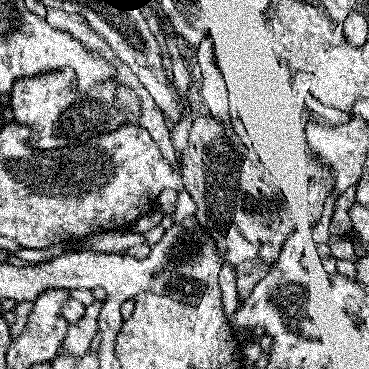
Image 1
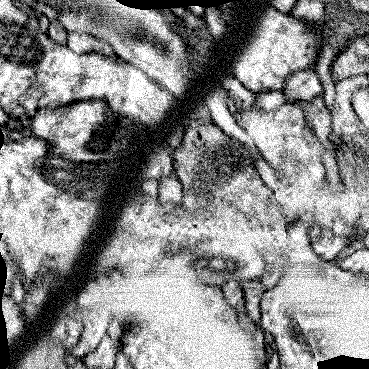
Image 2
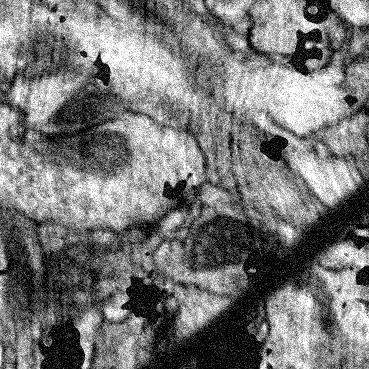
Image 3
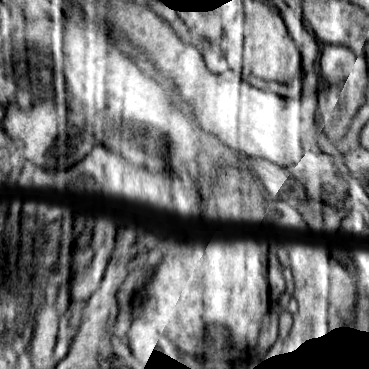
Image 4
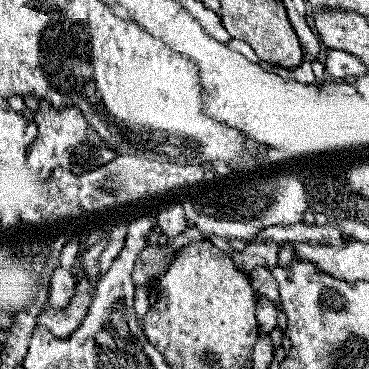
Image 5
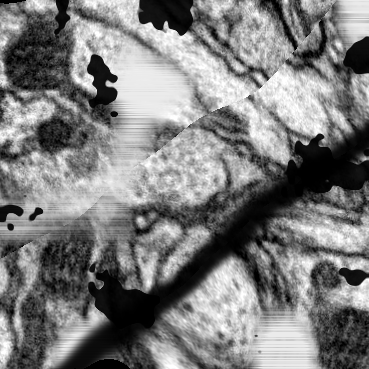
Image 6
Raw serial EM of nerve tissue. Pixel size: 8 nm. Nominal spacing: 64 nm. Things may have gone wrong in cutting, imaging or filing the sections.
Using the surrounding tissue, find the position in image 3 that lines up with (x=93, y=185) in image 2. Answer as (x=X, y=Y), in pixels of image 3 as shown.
(x=66, y=155)

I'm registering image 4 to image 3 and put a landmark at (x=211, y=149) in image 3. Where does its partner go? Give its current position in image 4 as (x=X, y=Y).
(x=196, y=183)

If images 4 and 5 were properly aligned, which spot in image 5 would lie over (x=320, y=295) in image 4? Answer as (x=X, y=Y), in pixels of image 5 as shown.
(x=312, y=335)

